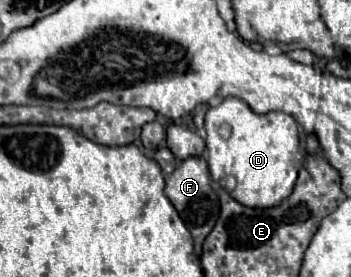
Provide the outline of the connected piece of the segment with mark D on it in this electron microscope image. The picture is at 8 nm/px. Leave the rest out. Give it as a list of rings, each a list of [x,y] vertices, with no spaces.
[[[226,97],[206,113],[206,149],[212,179],[246,207],[276,207],[294,189],[304,160],[296,121],[280,111],[258,115],[238,97]]]

